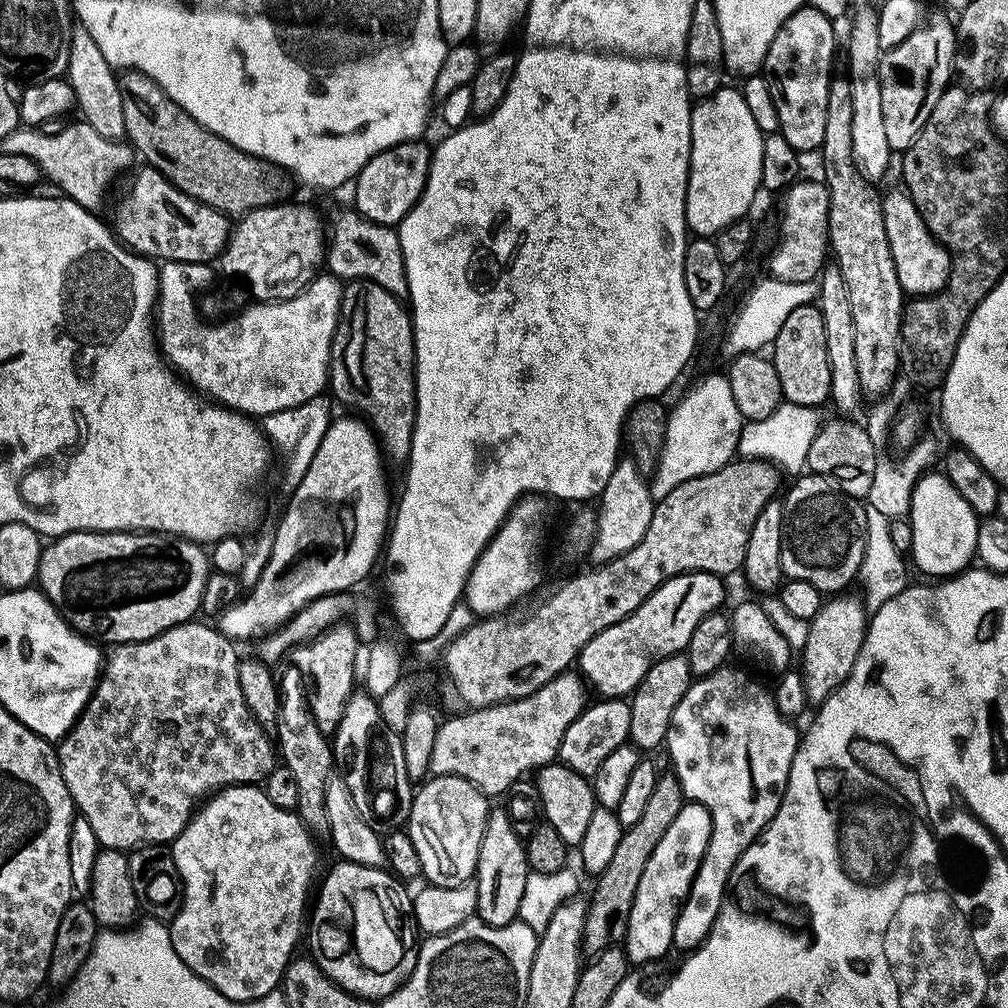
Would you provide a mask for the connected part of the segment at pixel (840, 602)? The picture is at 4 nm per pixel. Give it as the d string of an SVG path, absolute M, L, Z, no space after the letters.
M832 598L825 603L822 611L810 621L809 638L802 651L804 668L802 675L809 705L825 704L850 678L854 670L854 662L858 662L858 654L862 654L864 639L870 623L869 613L859 599Z

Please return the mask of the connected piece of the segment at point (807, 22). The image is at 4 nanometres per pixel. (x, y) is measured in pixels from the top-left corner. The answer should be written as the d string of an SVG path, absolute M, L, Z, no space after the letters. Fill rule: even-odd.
M801 8L778 30L778 38L774 38L762 69L778 110L779 135L799 154L819 153L824 147L834 79L832 63L836 60L836 28L832 24L835 24L833 17L822 14L817 8Z

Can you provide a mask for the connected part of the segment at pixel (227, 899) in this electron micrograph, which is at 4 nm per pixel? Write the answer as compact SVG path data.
M241 786L222 788L215 793L193 816L192 821L186 826L186 830L182 830L176 843L171 845L170 851L180 871L182 885L180 913L177 914L176 921L171 921L170 924L174 950L178 950L178 958L182 958L182 962L186 962L186 966L190 966L190 970L194 970L194 974L198 974L198 978L202 978L210 986L217 988L226 998L243 1006L246 1002L258 1002L262 998L266 998L283 985L288 966L297 955L296 947L299 946L300 939L303 936L305 939L306 936L306 921L310 916L308 895L312 892L312 883L315 882L316 871L320 868L320 852L316 849L316 840L317 837L309 832L299 815L296 812L287 812L274 806L274 802L270 802L267 791L263 787Z

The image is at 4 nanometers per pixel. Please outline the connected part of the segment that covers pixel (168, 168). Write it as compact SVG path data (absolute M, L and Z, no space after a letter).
M131 70L125 71L118 81L126 113L127 143L147 167L161 172L182 194L229 218L243 218L259 208L270 208L289 199L293 184L289 173L238 151L213 132L206 131L164 93L158 82Z

